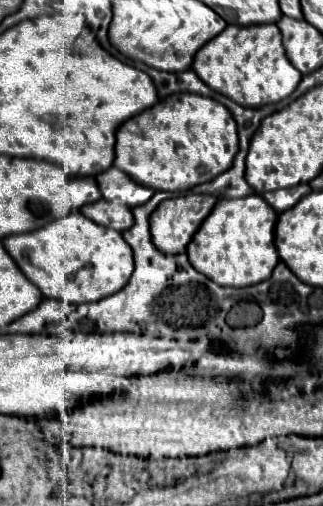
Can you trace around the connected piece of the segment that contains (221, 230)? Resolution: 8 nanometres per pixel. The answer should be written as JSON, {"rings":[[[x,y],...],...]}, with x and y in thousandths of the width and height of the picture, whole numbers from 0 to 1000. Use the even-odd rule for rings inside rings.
{"rings":[[[805,385],[675,397],[576,488],[588,524],[687,567],[768,567],[824,555],[861,520],[848,492],[854,433],[861,421]]]}

